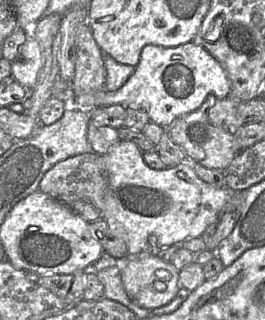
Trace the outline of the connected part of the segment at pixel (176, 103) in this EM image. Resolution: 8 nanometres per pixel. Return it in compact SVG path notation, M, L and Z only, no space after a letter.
M192 41L176 47L145 45L134 73L121 88L113 92L100 90L90 94L75 94L70 86L65 91L63 102L65 110L76 109L86 113L115 104L143 110L151 122L168 130L176 119L196 111L207 98L224 99L230 93L230 80L221 64L204 47Z

